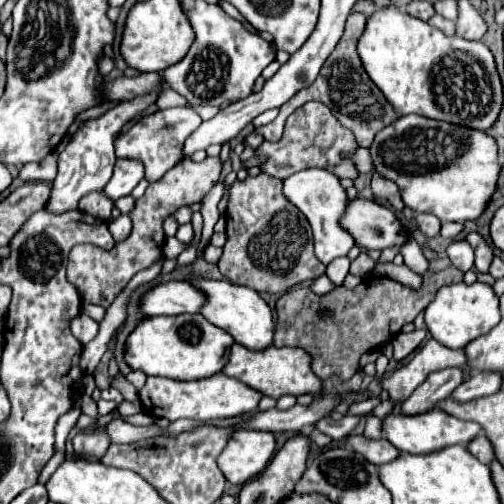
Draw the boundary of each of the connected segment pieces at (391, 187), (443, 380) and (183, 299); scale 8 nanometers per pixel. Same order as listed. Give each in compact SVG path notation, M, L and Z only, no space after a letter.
M374 172L374 178L372 178L372 190L374 190L374 196L376 198L384 198L390 202L390 206L396 210L396 212L402 212L404 208L404 202L400 198L400 188L396 182L384 178L380 172Z
M446 368L440 372L434 372L426 378L426 382L422 386L418 386L418 390L414 390L414 394L400 406L402 414L424 414L432 408L436 408L436 404L440 400L444 400L454 386L458 386L458 382L462 382L462 368Z
M166 282L152 288L142 298L142 312L146 316L174 316L174 314L196 314L206 304L208 296L190 286L190 282Z

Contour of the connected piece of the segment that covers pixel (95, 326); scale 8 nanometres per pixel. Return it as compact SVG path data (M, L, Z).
M81 315L78 324L76 316L70 323L70 327L72 334L74 334L80 342L90 342L92 338L96 338L96 334L98 334L98 330L100 330L99 323L87 315Z

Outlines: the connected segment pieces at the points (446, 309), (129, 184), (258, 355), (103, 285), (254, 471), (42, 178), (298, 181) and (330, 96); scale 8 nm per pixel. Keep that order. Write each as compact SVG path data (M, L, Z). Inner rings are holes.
M460 282L440 288L436 298L426 308L426 326L432 338L442 342L444 346L450 346L452 350L460 350L474 338L488 334L498 322L500 322L498 296L494 294L494 288L484 282L476 282L472 286Z
M116 160L114 174L104 188L104 194L110 200L118 200L122 196L128 196L138 186L142 176L144 176L142 162L138 162L138 160Z
M234 344L230 348L230 360L224 366L222 372L228 376L238 378L246 386L252 386L254 390L262 392L270 398L280 398L286 394L300 396L300 394L322 394L322 380L312 372L312 356L302 348L276 348L270 346L270 350L254 352L246 350L242 344Z
M206 158L204 162L182 160L178 166L172 168L172 172L166 172L164 178L150 184L144 196L136 200L134 210L128 214L132 218L134 228L132 228L132 234L124 242L118 242L112 250L104 250L90 244L74 246L68 260L68 278L80 288L82 300L88 304L110 306L134 274L162 260L164 256L162 246L166 240L166 234L162 228L164 218L172 216L180 206L192 204L190 200L202 200L212 190L212 186L220 180L220 170L222 170L220 158Z
M238 430L218 456L218 466L230 484L244 486L264 472L276 446L272 432Z
M50 154L42 160L42 164L24 164L18 178L24 182L52 182L56 174L56 154Z
M318 168L302 170L284 180L284 196L308 218L312 232L314 232L316 256L322 264L330 264L334 258L348 254L348 250L354 246L354 238L348 230L342 228L340 220L342 220L350 200L346 196L344 186L340 184L340 180L334 174L330 174L328 170L318 170Z
M352 12L346 20L346 26L344 26L344 34L340 38L340 42L336 44L334 52L328 56L328 60L324 62L318 78L308 86L308 88L302 88L300 92L296 92L286 104L280 106L280 114L276 116L274 122L266 124L266 126L260 126L260 128L254 128L256 134L264 136L264 140L278 140L282 136L282 126L286 122L286 118L302 104L306 104L308 100L318 100L318 102L324 102L332 114L336 116L336 120L350 128L358 140L360 146L370 146L374 136L386 128L390 122L394 122L398 118L398 114L394 112L394 108L390 106L390 102L384 98L384 94L378 90L378 86L364 74L364 68L360 64L360 58L354 50L356 46L356 40L358 36L362 34L364 30L364 24L366 24L366 16L360 14L360 12Z

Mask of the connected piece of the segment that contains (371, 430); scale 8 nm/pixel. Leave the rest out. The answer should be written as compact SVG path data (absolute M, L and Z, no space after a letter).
M370 416L366 418L364 436L368 439L381 439L382 430L381 430L382 421L375 416Z

